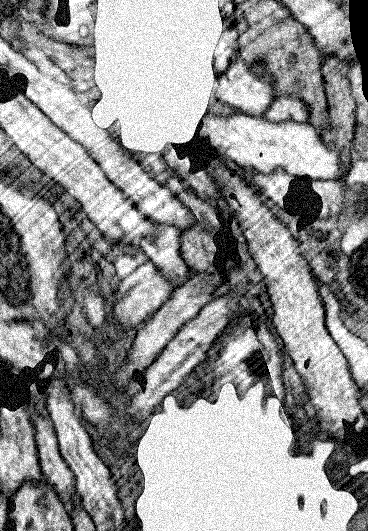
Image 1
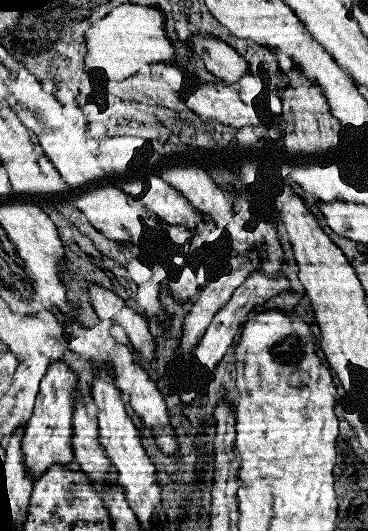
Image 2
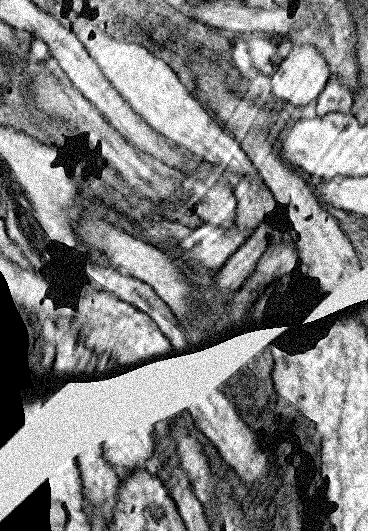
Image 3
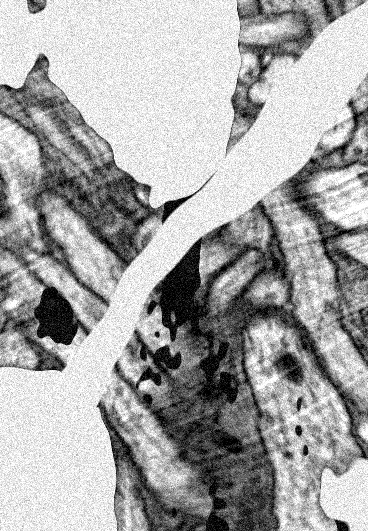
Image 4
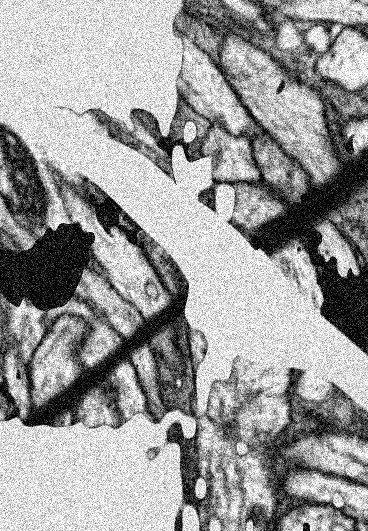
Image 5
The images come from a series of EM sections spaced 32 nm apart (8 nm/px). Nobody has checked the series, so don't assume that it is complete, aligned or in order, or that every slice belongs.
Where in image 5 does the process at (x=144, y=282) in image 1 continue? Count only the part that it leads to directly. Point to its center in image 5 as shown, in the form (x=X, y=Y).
(x=249, y=204)

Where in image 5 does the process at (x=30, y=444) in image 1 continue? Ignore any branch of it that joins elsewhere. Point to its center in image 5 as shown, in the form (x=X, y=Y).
(x=55, y=376)

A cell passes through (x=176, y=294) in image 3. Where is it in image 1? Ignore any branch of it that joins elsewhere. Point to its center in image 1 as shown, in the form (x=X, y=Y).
(x=94, y=306)

